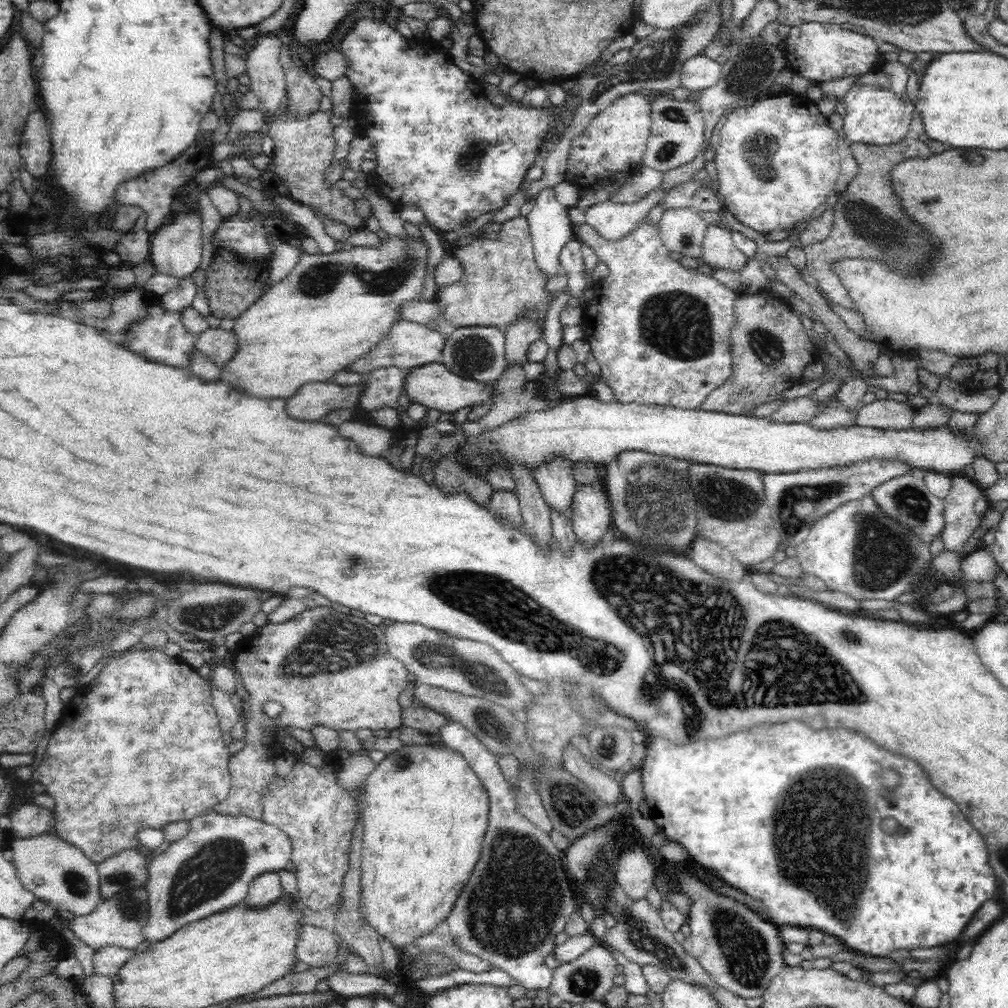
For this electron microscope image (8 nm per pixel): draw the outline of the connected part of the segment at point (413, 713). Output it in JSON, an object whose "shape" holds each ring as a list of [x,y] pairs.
{"shape":[[[412,703],[401,711],[401,721],[408,728],[420,730],[424,735],[431,735],[439,733],[440,728],[453,720],[450,720],[448,715],[438,713],[438,711],[432,710],[426,705],[414,706]]]}

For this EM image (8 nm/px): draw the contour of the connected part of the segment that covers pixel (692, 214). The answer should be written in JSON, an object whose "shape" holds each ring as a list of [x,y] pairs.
{"shape":[[[670,208],[662,214],[659,237],[669,252],[678,252],[684,258],[702,258],[702,242],[707,224],[696,211],[688,208]]]}

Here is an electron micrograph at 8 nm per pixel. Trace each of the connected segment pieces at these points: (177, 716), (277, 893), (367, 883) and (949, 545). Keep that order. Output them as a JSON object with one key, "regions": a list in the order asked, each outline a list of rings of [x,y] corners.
{"regions":[[[[129,649],[113,658],[92,682],[79,690],[75,698],[65,705],[57,727],[51,733],[39,768],[32,774],[32,778],[37,783],[44,784],[45,792],[54,798],[55,807],[52,813],[55,826],[52,831],[60,839],[76,845],[92,863],[98,864],[120,851],[140,849],[136,837],[138,830],[142,828],[161,829],[171,822],[188,821],[204,813],[204,810],[212,809],[222,802],[228,796],[231,786],[229,774],[231,754],[222,739],[222,729],[219,727],[217,712],[212,703],[211,688],[210,680],[200,677],[194,667],[177,657],[166,656],[162,651]]],[[[266,872],[252,880],[243,903],[248,909],[266,909],[282,897],[282,887],[278,872]]],[[[404,745],[402,748],[394,751],[376,764],[374,770],[367,776],[365,782],[364,800],[362,802],[362,822],[363,822],[363,837],[362,850],[360,858],[360,913],[366,919],[366,923],[376,931],[379,937],[384,938],[394,946],[396,950],[404,948],[406,945],[413,944],[418,938],[431,933],[442,922],[446,921],[447,917],[455,908],[458,894],[462,892],[462,888],[466,886],[480,850],[482,850],[484,837],[488,828],[489,821],[489,796],[481,780],[476,776],[476,773],[469,768],[469,764],[461,753],[454,752],[446,746],[432,745]]],[[[960,473],[950,474],[948,477],[952,480],[952,488],[944,500],[945,527],[941,538],[945,548],[957,555],[981,521],[981,517],[974,511],[974,503],[983,492],[973,481]]]]}

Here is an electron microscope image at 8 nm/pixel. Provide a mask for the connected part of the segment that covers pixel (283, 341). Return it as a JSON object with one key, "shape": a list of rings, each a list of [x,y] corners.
{"shape":[[[409,235],[404,240],[387,236],[384,240],[380,240],[380,244],[374,248],[368,248],[367,246],[348,247],[343,251],[336,250],[332,254],[322,254],[320,252],[310,254],[302,251],[299,261],[287,277],[279,281],[278,284],[274,284],[270,290],[266,290],[262,298],[257,298],[254,304],[251,304],[234,320],[231,331],[237,340],[236,350],[231,359],[221,368],[218,379],[242,394],[261,399],[289,399],[303,384],[331,382],[334,374],[344,371],[348,364],[355,363],[356,360],[362,358],[377,342],[380,342],[387,335],[394,321],[402,319],[402,316],[398,316],[397,313],[401,304],[406,301],[421,300],[419,297],[423,288],[424,276],[426,276],[426,258],[428,258],[428,244],[426,242],[422,244]]]}

